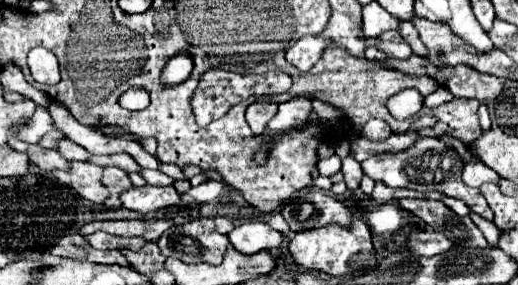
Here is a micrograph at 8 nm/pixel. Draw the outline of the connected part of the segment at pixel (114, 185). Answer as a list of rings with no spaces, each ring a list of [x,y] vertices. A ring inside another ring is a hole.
[[[106,167],[104,175],[102,175],[102,183],[108,187],[110,197],[106,201],[108,207],[122,207],[120,203],[120,191],[128,191],[128,187],[132,187],[132,181],[128,177],[128,173],[120,171],[118,167]]]

